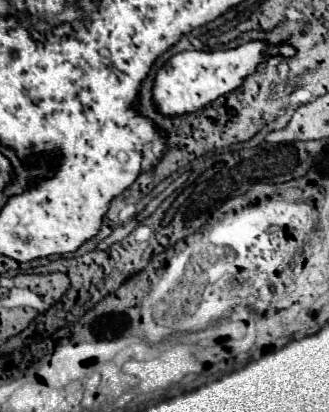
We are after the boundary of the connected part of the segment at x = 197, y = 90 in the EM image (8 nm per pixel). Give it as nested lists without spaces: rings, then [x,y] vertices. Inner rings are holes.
[[[250,42],[236,50],[226,50],[226,52],[200,52],[200,50],[180,52],[176,56],[172,56],[166,62],[166,66],[162,66],[158,70],[156,80],[154,80],[154,102],[158,104],[160,112],[164,112],[168,116],[200,110],[214,98],[236,90],[242,84],[244,76],[252,74],[254,68],[260,62],[264,62],[266,56],[272,56],[272,54],[294,56],[294,48],[290,48],[290,46],[266,48],[266,44],[262,44],[262,42]]]

